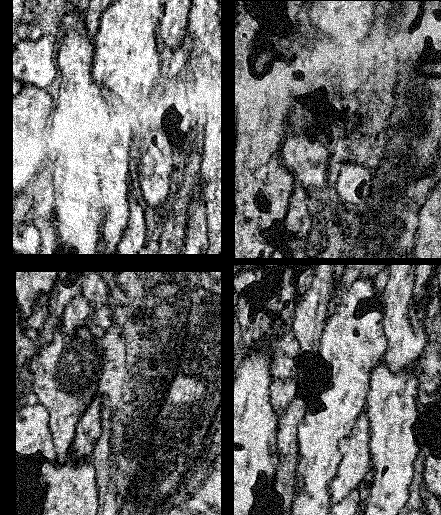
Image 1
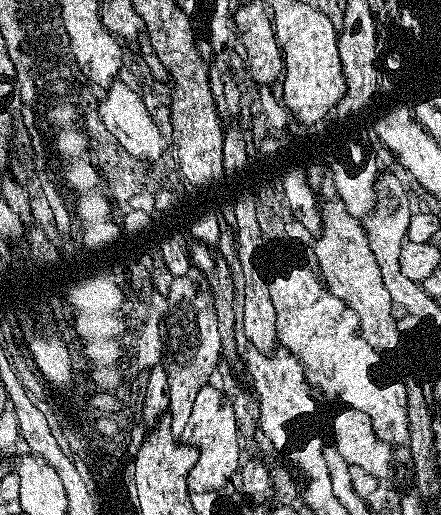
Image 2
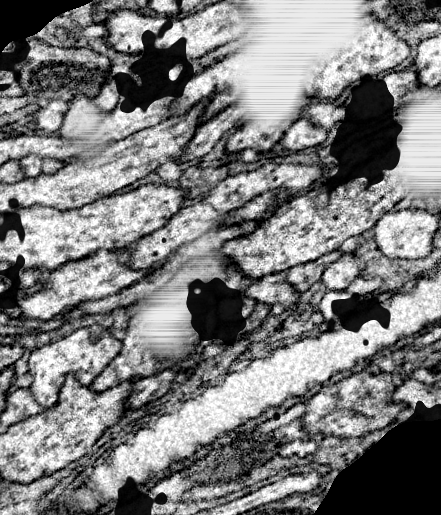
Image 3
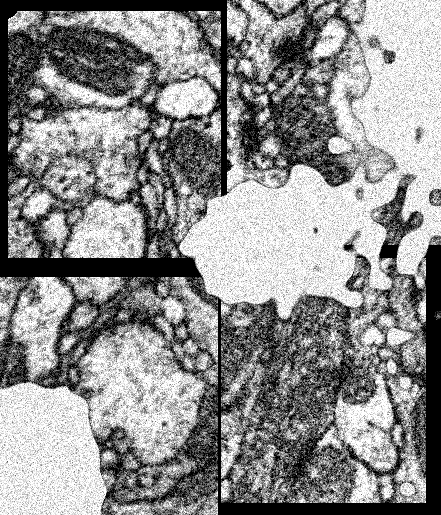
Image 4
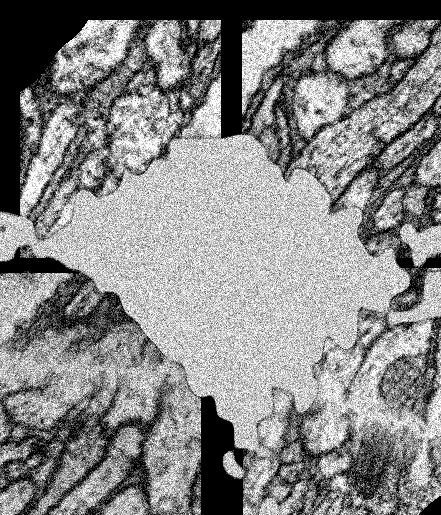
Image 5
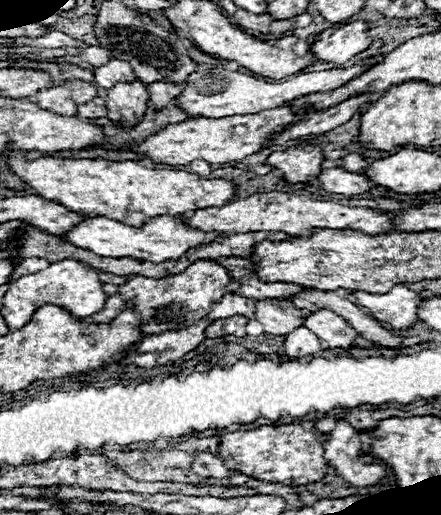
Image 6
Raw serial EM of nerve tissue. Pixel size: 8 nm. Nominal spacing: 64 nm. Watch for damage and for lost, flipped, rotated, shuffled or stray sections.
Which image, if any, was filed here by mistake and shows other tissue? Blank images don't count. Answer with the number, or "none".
4

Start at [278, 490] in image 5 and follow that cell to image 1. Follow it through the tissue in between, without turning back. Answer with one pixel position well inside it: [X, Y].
[282, 392]

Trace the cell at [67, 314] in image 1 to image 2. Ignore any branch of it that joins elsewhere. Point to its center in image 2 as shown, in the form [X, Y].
[174, 257]

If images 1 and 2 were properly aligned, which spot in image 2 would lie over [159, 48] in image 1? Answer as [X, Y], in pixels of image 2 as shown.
[280, 75]

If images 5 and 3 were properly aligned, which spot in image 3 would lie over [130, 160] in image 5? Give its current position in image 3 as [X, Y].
[311, 417]

